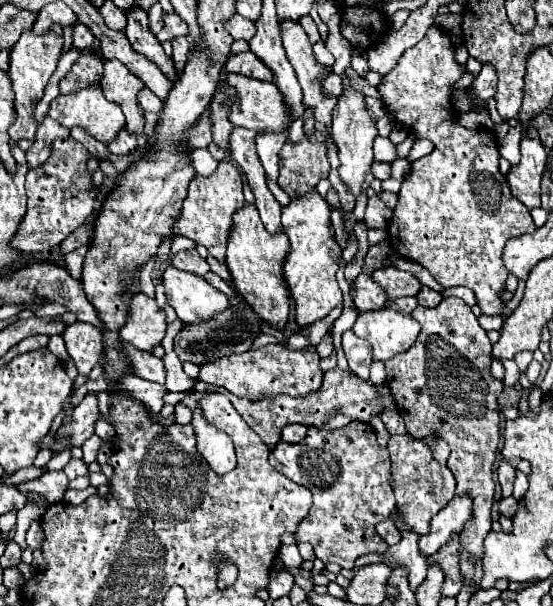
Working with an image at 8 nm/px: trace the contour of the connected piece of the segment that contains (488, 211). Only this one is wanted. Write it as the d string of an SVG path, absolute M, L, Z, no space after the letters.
M430 27L424 39L404 51L396 65L396 73L388 73L376 87L380 99L384 101L388 113L402 117L398 123L414 139L430 139L434 151L426 157L414 161L410 175L404 179L398 193L398 205L388 223L388 241L392 249L404 259L420 263L432 273L432 277L442 287L464 285L474 291L478 307L484 315L500 315L506 307L506 301L500 299L500 293L506 291L506 267L502 261L502 251L508 239L532 233L536 229L528 207L524 207L512 193L498 171L498 145L496 135L490 129L466 129L456 123L452 107L454 83L466 73L466 65L460 65L454 59L454 45L448 33L440 27Z

